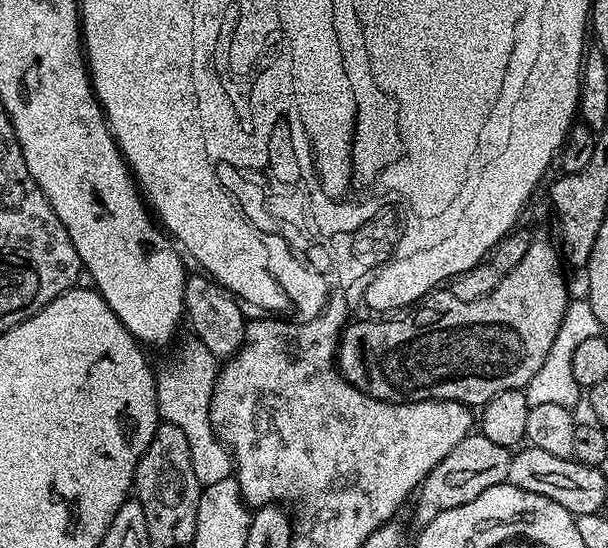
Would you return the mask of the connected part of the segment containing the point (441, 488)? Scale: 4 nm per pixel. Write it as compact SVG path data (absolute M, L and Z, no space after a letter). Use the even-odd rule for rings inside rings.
M471 432L431 472L420 484L415 494L417 507L413 510L414 527L420 528L431 524L435 516L447 512L451 508L459 508L459 504L471 504L475 496L483 496L487 488L502 485L509 477L509 465L513 459L510 447L500 446L487 440L479 432Z

